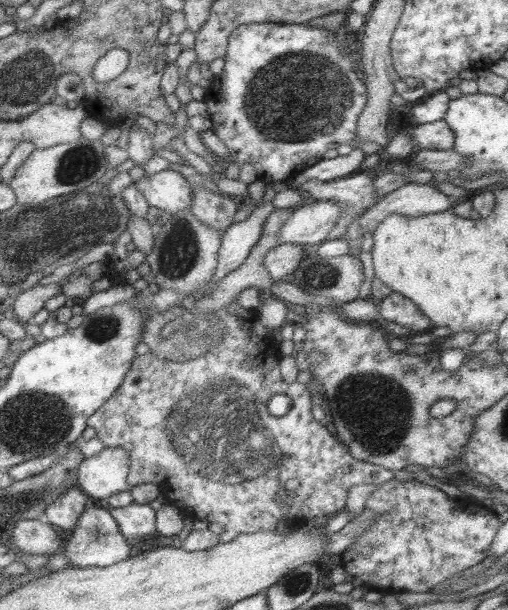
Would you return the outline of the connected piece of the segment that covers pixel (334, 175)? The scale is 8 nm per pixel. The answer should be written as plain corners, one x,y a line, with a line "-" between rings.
353,147
348,154
331,159
322,158
305,168
298,174
295,174
290,180
289,185
296,187
306,178
319,179
320,181
332,181
340,177
348,176
350,171
354,171
358,165
362,165
362,159
365,154
360,147

